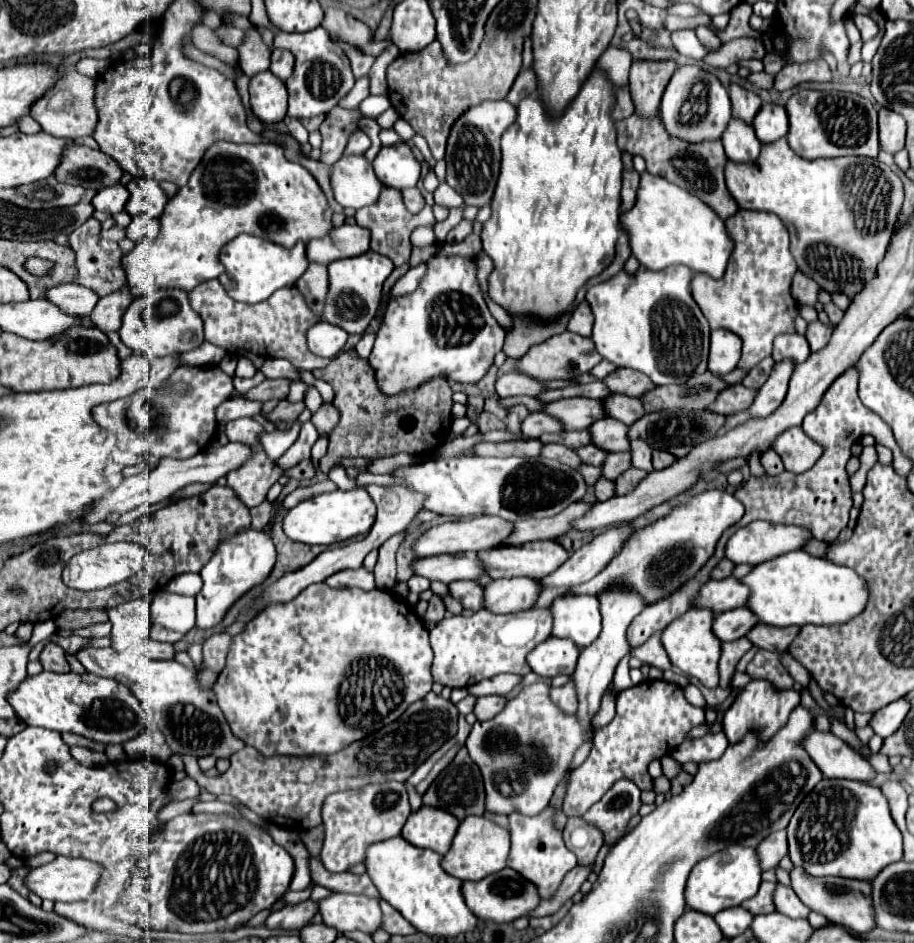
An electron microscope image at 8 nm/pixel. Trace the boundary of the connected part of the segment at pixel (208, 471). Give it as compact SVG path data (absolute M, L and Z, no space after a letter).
M227 443L227 445L221 445L221 447L201 451L193 457L189 457L189 459L165 457L165 459L161 459L159 467L147 469L147 471L143 471L139 475L133 475L133 477L125 477L123 483L107 495L107 501L103 501L103 505L99 505L99 509L95 509L95 513L91 513L91 517L87 517L87 521L83 521L83 523L105 521L107 515L113 513L113 511L115 513L125 513L125 511L131 511L139 505L155 505L159 501L169 499L179 489L183 489L191 483L215 483L219 477L225 477L231 469L237 469L239 465L243 465L243 461L247 461L249 455L251 455L251 449L247 449L247 445Z

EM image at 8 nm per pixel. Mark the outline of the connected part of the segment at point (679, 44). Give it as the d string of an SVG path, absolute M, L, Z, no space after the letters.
M681 29L681 31L675 31L671 33L671 41L675 45L675 49L681 53L681 55L687 55L687 57L693 57L693 59L703 59L709 49L697 39L695 31L691 29Z

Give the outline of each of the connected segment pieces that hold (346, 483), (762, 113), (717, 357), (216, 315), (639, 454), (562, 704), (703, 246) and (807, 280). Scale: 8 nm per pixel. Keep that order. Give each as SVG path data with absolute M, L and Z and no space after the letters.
M342 467L333 468L329 472L328 477L339 489L344 491L352 489L352 479L347 476L346 470Z
M763 103L763 107L759 109L753 121L753 129L761 143L771 143L771 141L785 137L789 131L789 119L787 119L785 107Z
M727 329L711 331L711 351L709 351L709 371L715 375L725 375L737 367L741 359L741 341L735 333Z
M213 279L189 291L189 303L205 323L205 339L217 347L223 347L231 355L245 349L263 359L283 357L291 361L297 369L307 371L327 367L331 363L331 359L317 357L307 349L307 339L303 337L309 327L319 323L319 315L307 307L305 297L297 287L281 288L279 293L275 293L267 301L261 301L259 305L243 305L227 297L223 285L219 285L219 281Z
M633 439L631 441L631 455L633 455L633 467L639 467L639 469L647 469L647 471L653 471L653 465L651 465L651 447L645 445L643 441L639 439Z
M569 681L567 685L559 687L559 689L551 689L549 691L551 701L555 701L555 705L565 713L565 715L573 715L577 709L577 697L575 697L575 687L573 681Z
M647 171L641 173L633 209L621 213L619 225L629 235L631 253L651 271L661 271L667 265L687 265L695 273L707 273L719 279L725 273L727 259L733 249L733 241L727 235L723 219L719 219L711 207L677 185Z
M797 271L795 277L793 277L791 287L793 287L791 295L795 297L797 303L803 303L803 305L815 305L815 303L817 303L819 285L817 285L811 277L807 277L807 275L803 275L801 271Z

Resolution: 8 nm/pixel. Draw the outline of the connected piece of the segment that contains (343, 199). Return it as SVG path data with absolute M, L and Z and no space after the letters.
M343 155L331 165L331 187L339 205L361 209L379 199L383 185L365 155Z

